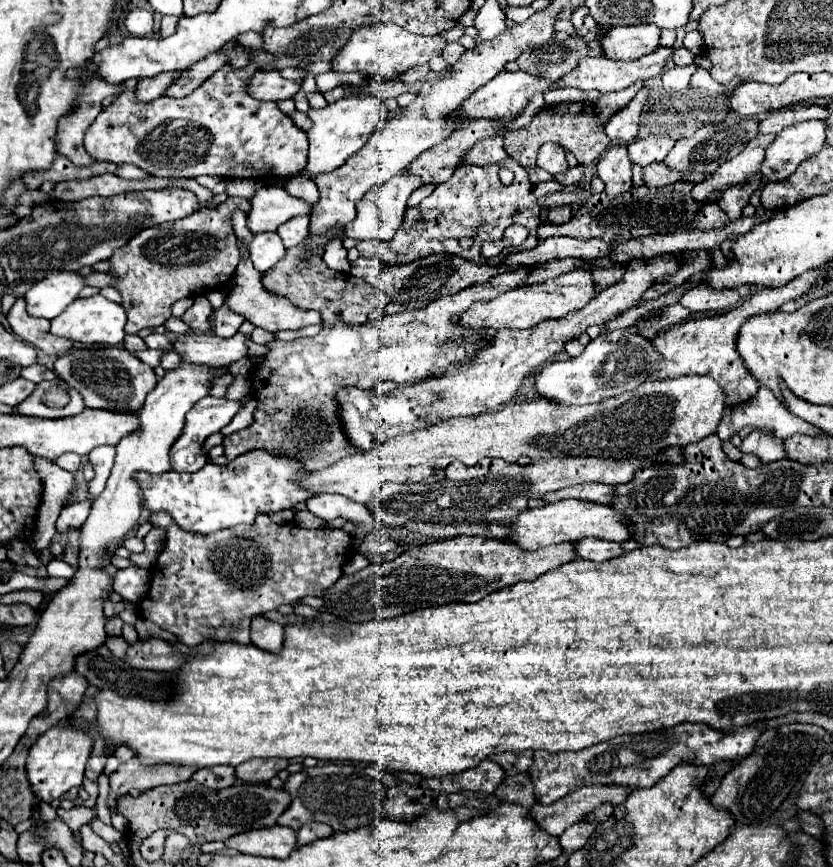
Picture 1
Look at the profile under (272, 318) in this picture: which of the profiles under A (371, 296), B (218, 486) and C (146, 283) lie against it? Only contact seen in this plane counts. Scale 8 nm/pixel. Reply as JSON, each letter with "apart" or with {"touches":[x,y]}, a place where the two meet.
{"A":{"touches":[288,299]},"B":"apart","C":{"touches":[235,268]}}

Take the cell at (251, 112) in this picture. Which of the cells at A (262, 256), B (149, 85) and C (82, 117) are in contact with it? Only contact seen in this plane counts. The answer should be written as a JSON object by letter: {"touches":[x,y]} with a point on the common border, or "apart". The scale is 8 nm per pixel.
{"A":"apart","B":{"touches":[146,101]},"C":{"touches":[84,137]}}

